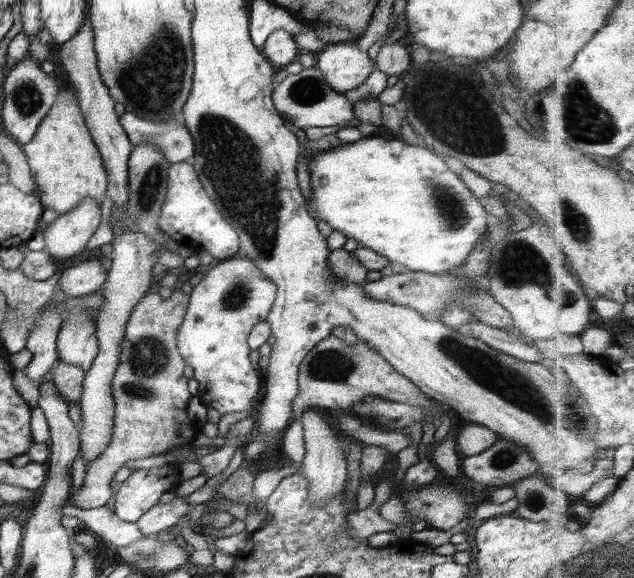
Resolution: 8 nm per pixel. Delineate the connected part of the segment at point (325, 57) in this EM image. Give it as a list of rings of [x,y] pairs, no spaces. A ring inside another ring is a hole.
[[[330,43],[315,56],[313,65],[337,94],[356,89],[375,68],[366,52],[353,44]]]

